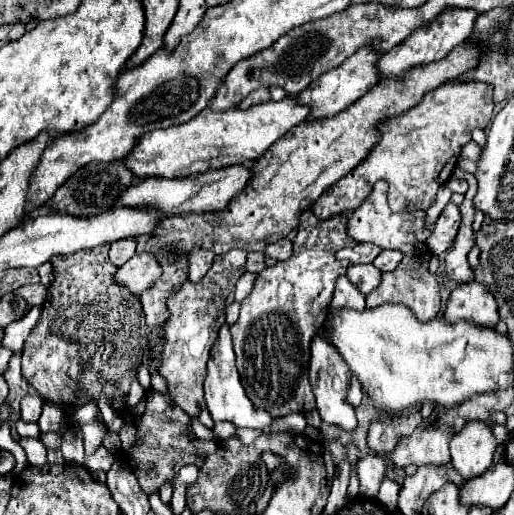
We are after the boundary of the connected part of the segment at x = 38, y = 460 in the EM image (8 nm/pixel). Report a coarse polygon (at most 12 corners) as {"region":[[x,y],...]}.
{"region":[[23,437],[19,445],[25,449],[33,467],[43,467],[47,447],[41,439]]}

